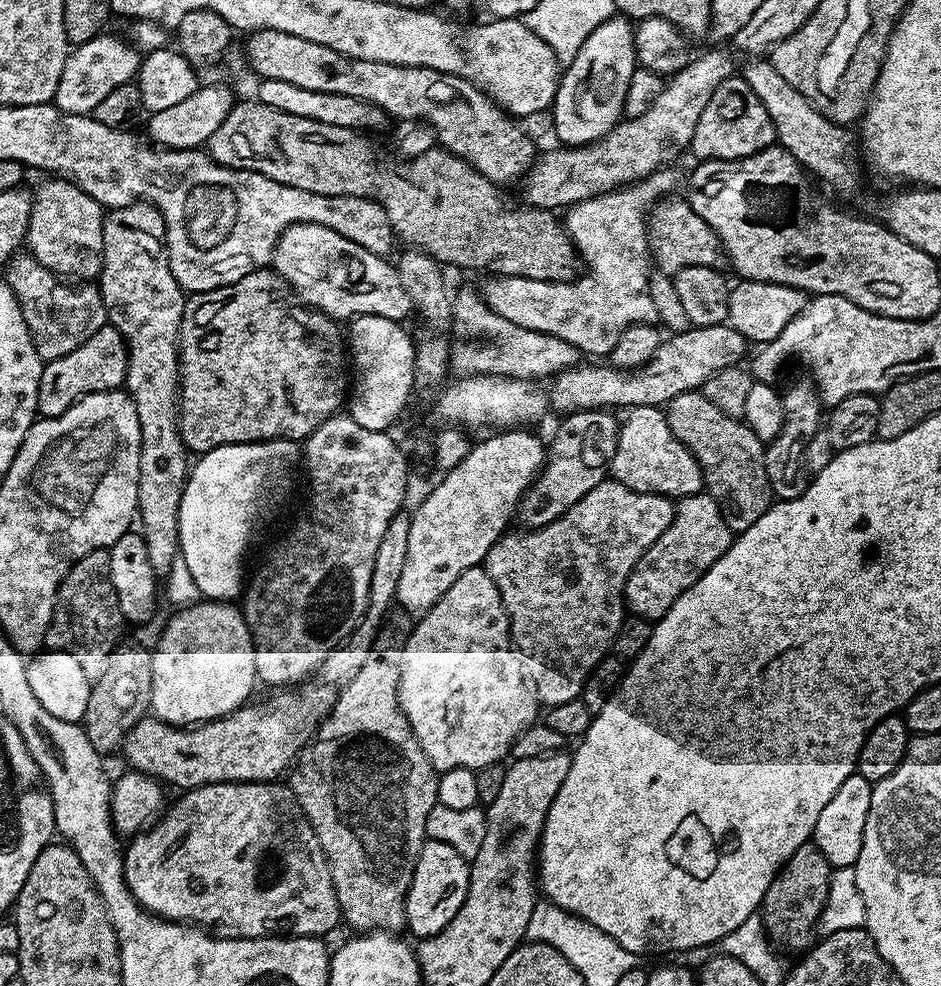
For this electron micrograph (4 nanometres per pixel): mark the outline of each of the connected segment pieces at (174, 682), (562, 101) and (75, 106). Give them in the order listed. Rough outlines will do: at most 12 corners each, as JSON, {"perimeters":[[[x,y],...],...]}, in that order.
{"perimeters":[[[201,599],[151,649],[156,719],[221,720],[257,687],[235,603]],[[602,21],[550,109],[564,146],[621,122],[637,66],[633,21]],[[116,36],[73,51],[55,105],[89,115],[138,72],[138,52]]]}

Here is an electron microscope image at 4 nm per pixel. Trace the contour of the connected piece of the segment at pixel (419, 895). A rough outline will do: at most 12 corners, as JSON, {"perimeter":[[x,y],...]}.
{"perimeter":[[425,839],[407,931],[433,936],[466,898],[469,861]]}

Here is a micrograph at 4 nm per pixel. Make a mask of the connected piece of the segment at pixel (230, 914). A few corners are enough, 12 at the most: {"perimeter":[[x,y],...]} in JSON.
{"perimeter":[[291,787],[187,789],[123,849],[145,912],[327,937]]}

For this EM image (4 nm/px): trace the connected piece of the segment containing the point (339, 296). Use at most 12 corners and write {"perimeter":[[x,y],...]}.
{"perimeter":[[291,225],[274,268],[337,322],[404,322],[414,305],[383,255]]}

